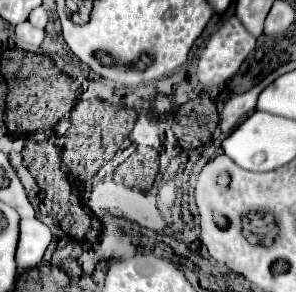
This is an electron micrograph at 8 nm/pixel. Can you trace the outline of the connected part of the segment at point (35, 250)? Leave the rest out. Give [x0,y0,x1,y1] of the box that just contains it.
[16,219,52,269]

